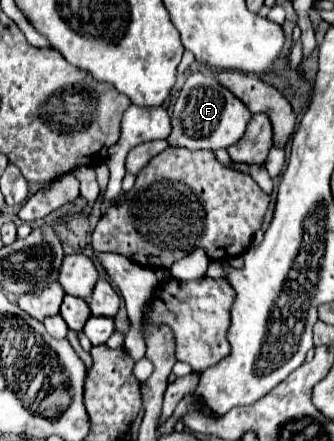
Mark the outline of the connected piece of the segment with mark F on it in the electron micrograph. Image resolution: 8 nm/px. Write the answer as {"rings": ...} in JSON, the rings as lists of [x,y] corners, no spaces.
{"rings":[[[194,72],[184,82],[178,100],[172,110],[172,132],[166,138],[170,146],[180,146],[188,150],[216,150],[216,148],[228,148],[234,142],[238,142],[246,130],[246,124],[250,120],[250,110],[240,102],[232,92],[224,86],[220,86],[218,78],[212,74]]]}

